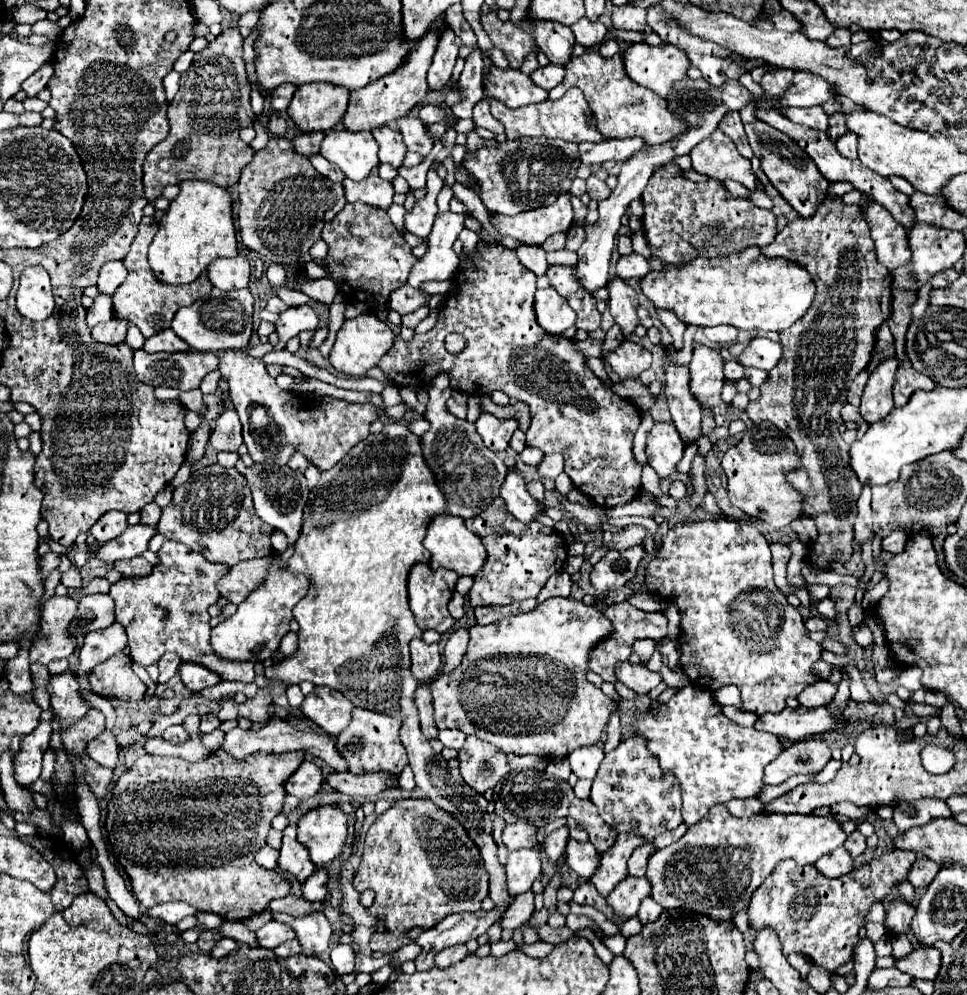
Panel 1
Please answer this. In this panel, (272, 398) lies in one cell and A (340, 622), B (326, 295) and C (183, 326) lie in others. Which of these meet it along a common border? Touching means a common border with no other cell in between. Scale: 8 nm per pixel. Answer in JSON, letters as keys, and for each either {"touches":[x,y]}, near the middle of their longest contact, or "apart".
{"A":{"touches":[345,454]},"B":"apart","C":{"touches":[233,349]}}

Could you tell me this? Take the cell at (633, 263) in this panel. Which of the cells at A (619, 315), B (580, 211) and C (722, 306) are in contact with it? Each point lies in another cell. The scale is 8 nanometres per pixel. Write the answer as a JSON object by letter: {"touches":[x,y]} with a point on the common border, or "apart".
{"A":{"touches":[623,279]},"B":"apart","C":{"touches":[644,274]}}

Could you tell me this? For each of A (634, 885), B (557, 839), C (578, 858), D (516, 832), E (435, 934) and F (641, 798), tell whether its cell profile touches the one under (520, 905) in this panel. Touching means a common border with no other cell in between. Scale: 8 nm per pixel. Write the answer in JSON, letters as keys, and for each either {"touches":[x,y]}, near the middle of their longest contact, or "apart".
{"A":"apart","B":"apart","C":"apart","D":"apart","E":{"touches":[504,913]},"F":"apart"}

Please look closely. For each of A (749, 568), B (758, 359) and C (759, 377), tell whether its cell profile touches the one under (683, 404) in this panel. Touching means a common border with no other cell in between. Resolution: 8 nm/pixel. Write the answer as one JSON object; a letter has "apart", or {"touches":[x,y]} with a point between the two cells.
{"A":"apart","B":"apart","C":"apart"}

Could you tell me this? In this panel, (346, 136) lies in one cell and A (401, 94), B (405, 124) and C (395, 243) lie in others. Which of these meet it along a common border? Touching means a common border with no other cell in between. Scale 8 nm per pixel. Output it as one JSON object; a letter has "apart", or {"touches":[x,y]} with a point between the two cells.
{"A":{"touches":[355,130]},"B":"apart","C":"apart"}

